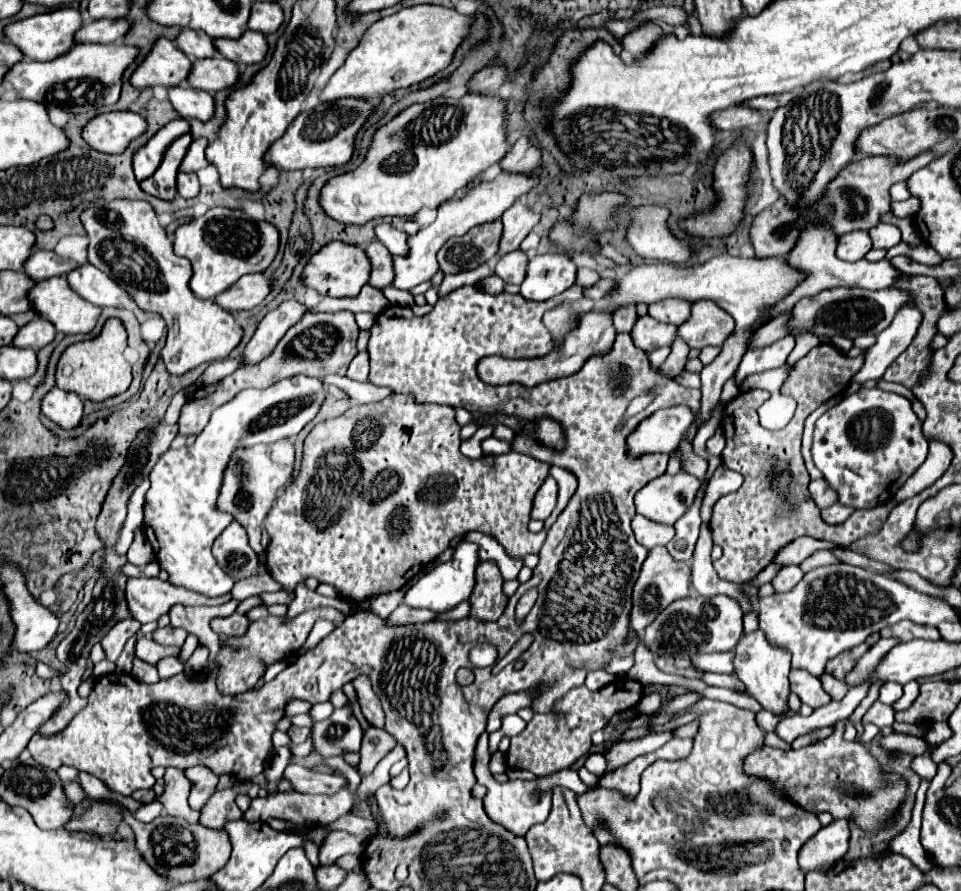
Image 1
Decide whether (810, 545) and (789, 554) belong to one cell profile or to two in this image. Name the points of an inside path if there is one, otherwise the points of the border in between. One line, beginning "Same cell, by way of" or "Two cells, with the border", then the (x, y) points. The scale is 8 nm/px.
Same cell, by way of (800, 545)

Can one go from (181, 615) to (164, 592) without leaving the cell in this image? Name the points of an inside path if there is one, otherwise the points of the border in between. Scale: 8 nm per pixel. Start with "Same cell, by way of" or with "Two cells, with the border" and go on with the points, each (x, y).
Two cells, with the border (169, 615), (169, 613), (171, 613), (171, 609), (175, 605), (212, 607), (227, 604), (230, 600), (233, 600)

